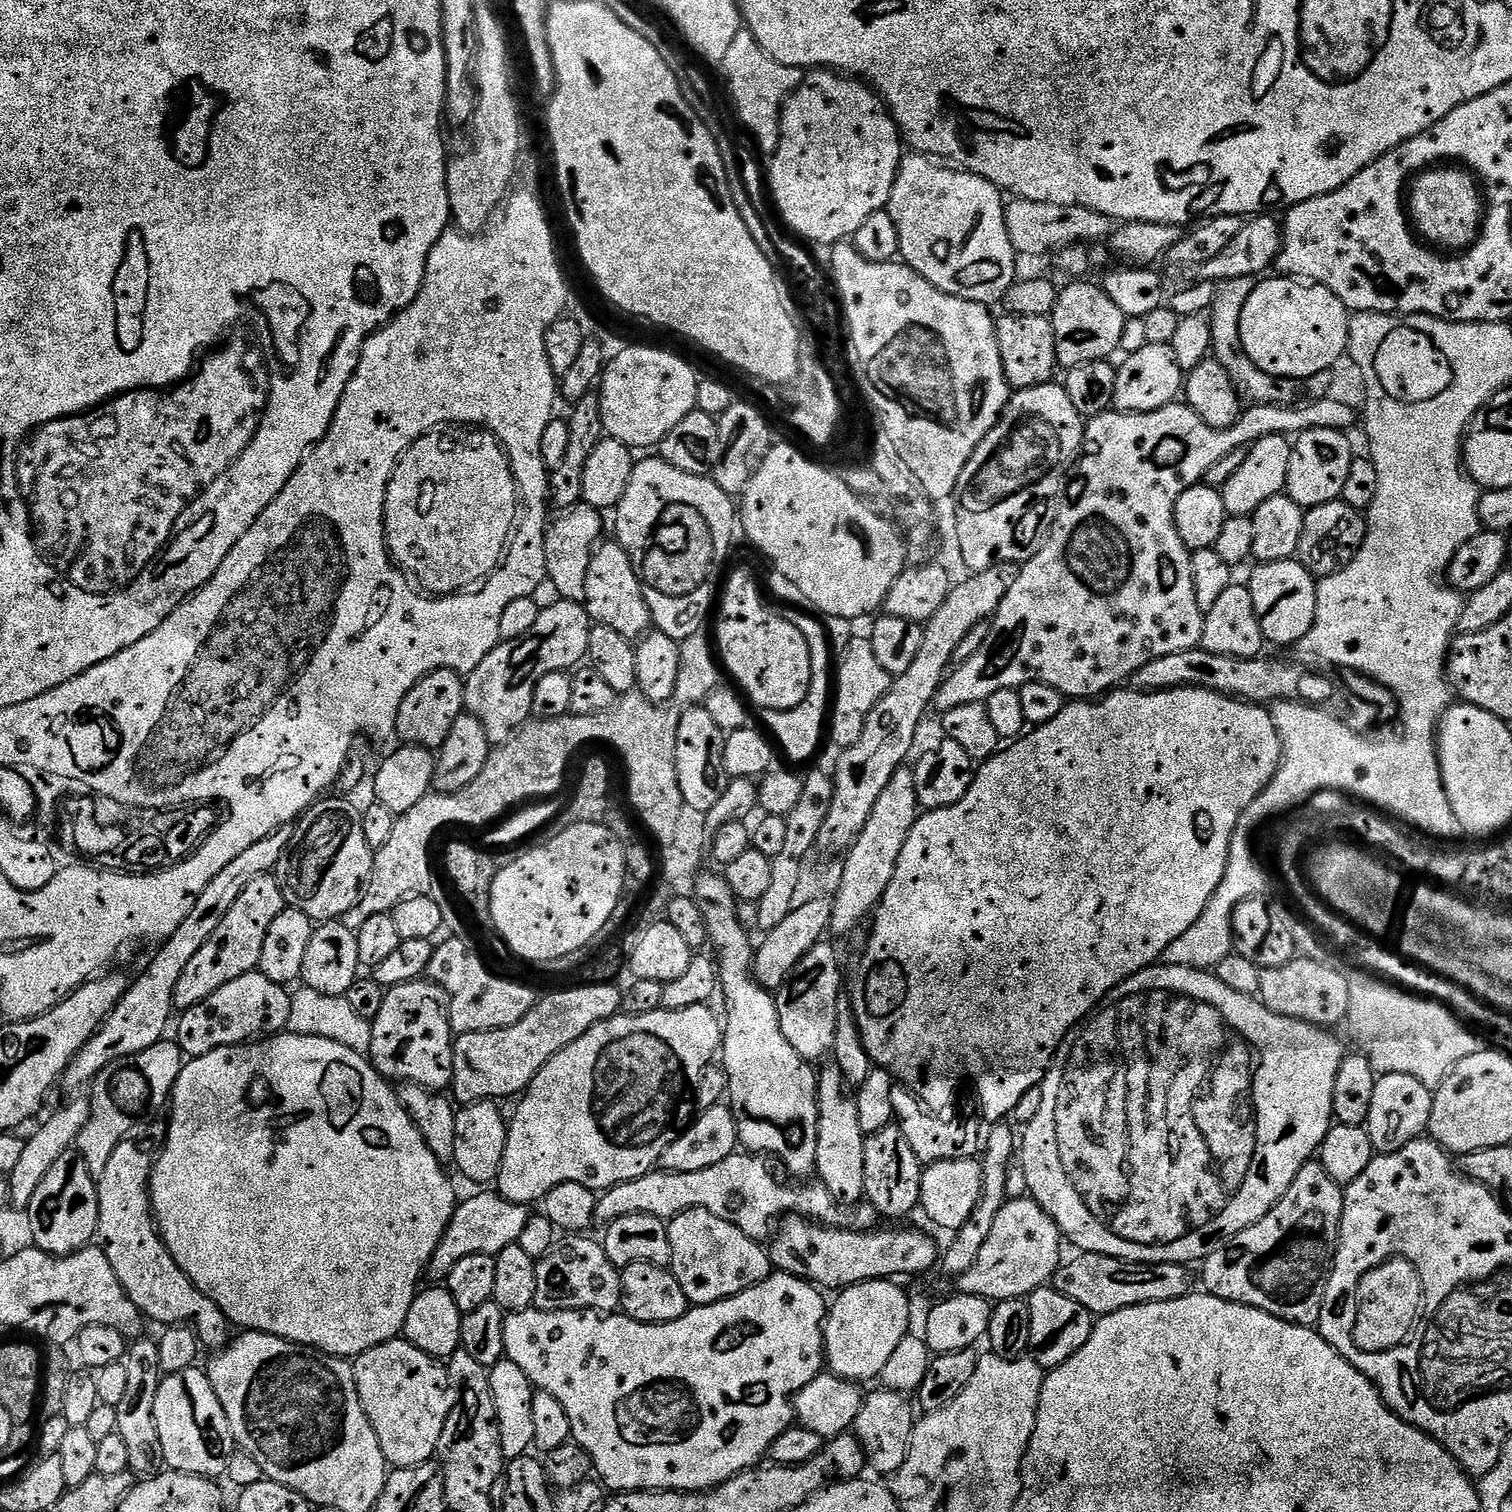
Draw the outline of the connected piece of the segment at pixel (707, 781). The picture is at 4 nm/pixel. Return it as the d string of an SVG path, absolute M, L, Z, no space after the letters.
M688 706L680 712L675 755L678 782L686 802L700 812L706 813L717 805L730 781L724 757L725 735L704 707Z

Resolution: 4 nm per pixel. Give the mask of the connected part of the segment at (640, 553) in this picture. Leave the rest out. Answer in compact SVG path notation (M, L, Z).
M659 458L637 459L632 466L630 486L626 486L626 494L622 494L622 502L616 505L614 515L615 539L626 550L638 574L646 606L650 606L653 625L681 642L699 633L704 628L708 611L711 608L713 611L725 575L724 563L732 548L732 531L738 528L738 508L733 497L727 496L715 479L686 474L686 470L678 470Z

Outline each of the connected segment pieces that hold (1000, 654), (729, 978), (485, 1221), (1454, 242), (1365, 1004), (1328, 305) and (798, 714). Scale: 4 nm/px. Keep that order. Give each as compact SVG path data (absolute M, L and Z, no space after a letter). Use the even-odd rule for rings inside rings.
M1329 398L1305 402L1291 408L1283 408L1277 404L1257 404L1249 407L1241 415L1238 423L1229 428L1206 426L1206 422L1202 422L1202 418L1198 418L1198 414L1194 414L1194 410L1184 402L1173 402L1153 412L1109 410L1101 412L1099 416L1091 417L1084 429L1083 455L1079 457L1078 463L1075 465L1074 479L1067 485L1060 512L1056 516L1056 524L1053 526L1051 534L1048 535L1048 540L1042 546L1042 550L1038 550L1038 554L1034 554L1034 558L1024 561L1014 586L1010 586L1006 598L1002 598L1002 602L998 606L995 619L991 621L992 629L982 646L982 650L978 650L973 656L966 658L964 664L955 665L945 675L944 685L940 687L936 695L935 711L938 710L937 713L943 714L954 710L954 706L982 704L988 701L990 694L998 694L998 690L1006 690L1007 688L1018 690L1023 684L1030 682L1042 682L1046 686L1054 686L1054 690L1061 692L1065 698L1100 698L1109 690L1123 685L1120 684L1123 680L1124 683L1131 681L1134 673L1142 670L1142 666L1146 666L1146 662L1150 662L1154 658L1166 658L1170 654L1192 652L1199 648L1204 629L1204 613L1198 610L1198 598L1194 598L1192 552L1182 542L1182 538L1178 534L1178 526L1174 522L1174 506L1178 502L1178 498L1186 489L1201 483L1206 470L1210 470L1210 466L1214 466L1214 462L1222 462L1222 458L1226 458L1226 454L1245 446L1251 446L1267 436L1292 438L1311 428L1338 430L1347 433L1348 427L1355 420L1357 423L1358 420L1357 409L1355 412L1352 408L1355 407L1347 400Z
M701 871L695 877L694 895L698 906L702 910L702 918L706 918L706 926L708 927L708 939L711 947L716 947L715 955L718 957L718 967L720 970L720 988L722 989L722 996L724 992L724 1004L728 1007L728 1020L723 1021L722 1024L722 1067L724 1073L728 1075L728 1095L727 1099L730 1101L730 1107L734 1118L736 1119L736 1138L741 1149L747 1150L752 1154L767 1154L769 1157L777 1156L782 1163L788 1167L788 1172L792 1176L808 1176L811 1177L816 1170L816 1151L818 1150L818 1098L816 1097L816 1081L818 1079L818 1072L809 1061L805 1060L802 1054L798 1054L798 1050L794 1050L794 1046L790 1046L789 1039L786 1034L782 1032L782 1022L778 1018L778 1006L776 1005L775 995L769 989L764 988L756 981L756 974L752 971L752 964L754 961L754 940L750 937L749 929L742 926L740 915L738 914L738 901L734 890L730 890L728 881L724 879L723 875L712 872Z
M496 1190L477 1192L480 1192L477 1196L472 1196L469 1200L461 1199L457 1203L454 1214L428 1263L426 1276L429 1281L447 1281L450 1270L454 1270L454 1262L462 1262L462 1258L470 1258L470 1254L496 1257L499 1252L506 1250L506 1246L520 1243L522 1230L526 1230L530 1219L529 1205L510 1202Z
M1433 166L1411 181L1406 208L1413 229L1429 245L1440 250L1466 250L1480 234L1486 201L1481 185L1469 169L1463 166Z
M1363 970L1349 971L1347 978L1350 986L1347 1027L1352 1027L1352 1032L1360 1043L1359 1051L1367 1056L1368 1061L1372 1063L1372 1068L1380 1076L1410 1074L1410 1078L1418 1078L1418 1082L1435 1090L1452 1073L1454 1066L1462 1062L1462 1058L1470 1058L1470 1054L1481 1051L1482 1044L1467 1032L1469 1029L1444 1005L1416 994L1409 994Z
M1261 279L1242 310L1244 353L1258 370L1281 380L1305 380L1329 371L1348 352L1348 307L1321 284L1275 279Z
M789 611L787 613L788 621L794 626L798 626L798 630L802 630L802 638L806 638L806 642L810 646L812 681L806 698L801 704L790 710L782 710L781 712L765 711L763 713L764 720L768 723L769 729L767 728L767 731L771 733L779 747L780 744L784 747L785 754L792 760L808 760L812 755L817 755L818 749L821 747L820 735L823 732L825 735L826 717L830 712L830 669L834 664L834 652L830 647L828 632L824 628L824 620L817 618L815 615L812 616L807 616L804 612ZM815 618L818 620L815 620ZM828 667L830 667L829 672ZM816 747L818 747L817 750Z

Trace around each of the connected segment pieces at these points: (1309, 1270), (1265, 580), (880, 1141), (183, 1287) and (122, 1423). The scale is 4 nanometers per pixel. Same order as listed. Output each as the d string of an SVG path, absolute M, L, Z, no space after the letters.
M1309 1162L1298 1170L1298 1178L1290 1182L1290 1190L1254 1226L1242 1230L1226 1241L1204 1261L1204 1288L1210 1296L1226 1302L1245 1304L1262 1310L1279 1320L1297 1324L1303 1328L1319 1325L1322 1314L1322 1298L1326 1294L1326 1282L1332 1272L1332 1260L1336 1256L1336 1244L1340 1241L1344 1188L1318 1162Z
M1296 558L1256 566L1252 572L1252 580L1249 579L1247 585L1250 598L1254 598L1254 614L1258 614L1262 634L1269 645L1296 646L1302 638L1306 638L1316 617L1317 583L1317 577L1306 571Z
M894 1122L867 1136L864 1149L866 1150L864 1200L881 1217L889 1216L892 1222L903 1221L900 1220L903 1216L908 1216L912 1211L920 1208L922 1174L925 1165L921 1164L918 1154L910 1150L905 1135Z
M132 1138L123 1140L118 1150L114 1150L106 1171L98 1177L95 1243L106 1254L110 1266L114 1266L118 1282L122 1282L122 1290L126 1290L130 1302L134 1302L151 1323L153 1320L159 1326L171 1326L190 1322L205 1349L223 1349L230 1340L228 1319L217 1304L210 1302L210 1298L186 1278L182 1266L174 1262L170 1250L164 1245L152 1215L150 1189L154 1156L134 1141Z
M136 1338L129 1343L123 1359L126 1366L126 1394L115 1408L118 1414L116 1432L126 1441L133 1473L152 1474L164 1459L162 1442L158 1438L158 1426L154 1422L154 1398L158 1398L158 1386L162 1379L160 1371L160 1345L155 1339Z

